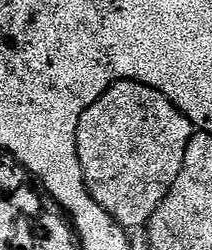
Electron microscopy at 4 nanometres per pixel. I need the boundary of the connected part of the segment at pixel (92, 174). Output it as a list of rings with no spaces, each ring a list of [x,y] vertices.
[[[118,82],[115,86],[110,86],[108,92],[104,92],[104,96],[100,96],[100,100],[96,100],[96,104],[92,104],[90,113],[80,116],[80,124],[76,132],[78,159],[82,165],[84,180],[86,181],[88,192],[92,196],[92,200],[96,200],[96,204],[100,204],[100,208],[104,208],[104,212],[108,212],[108,216],[112,216],[112,220],[119,222],[123,230],[134,232],[137,226],[139,226],[139,228],[145,227],[147,223],[149,223],[152,215],[156,212],[156,208],[160,208],[164,196],[168,196],[172,184],[176,184],[176,176],[180,176],[180,168],[184,164],[184,152],[188,152],[188,144],[192,140],[192,136],[195,132],[194,125],[191,124],[164,95],[160,92],[156,92],[156,88],[145,86],[139,82]]]

